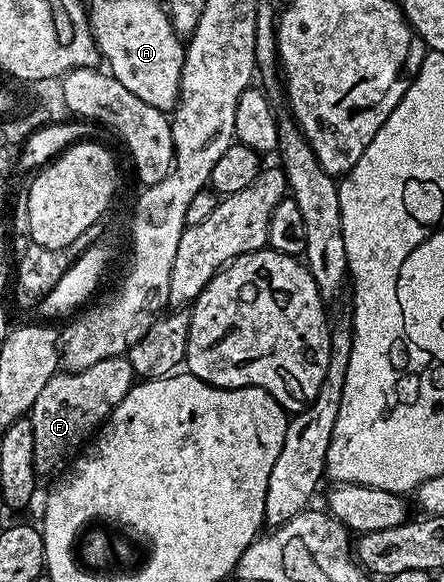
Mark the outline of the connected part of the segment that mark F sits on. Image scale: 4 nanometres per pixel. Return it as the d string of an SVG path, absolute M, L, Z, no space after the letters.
M126 356L101 359L101 363L85 367L85 371L56 372L49 383L45 383L41 395L37 395L37 403L33 403L29 414L33 423L33 463L36 474L40 478L50 473L58 474L69 459L74 458L98 433L117 403L125 399L136 381L135 372Z

